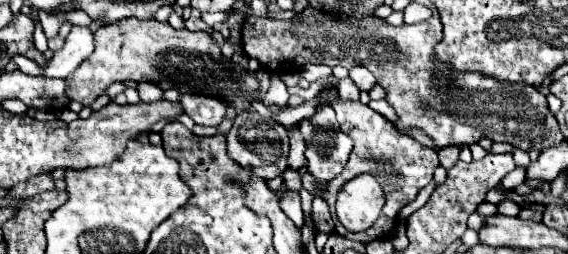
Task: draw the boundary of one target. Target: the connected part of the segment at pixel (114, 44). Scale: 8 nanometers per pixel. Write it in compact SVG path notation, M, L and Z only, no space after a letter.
M123 18L121 22L101 26L93 36L93 56L89 56L89 60L65 80L67 96L83 106L89 106L115 80L155 82L163 90L175 88L181 94L215 94L227 102L255 98L257 78L245 78L241 70L225 66L219 46L207 32L191 32L187 28L175 30L169 22Z

